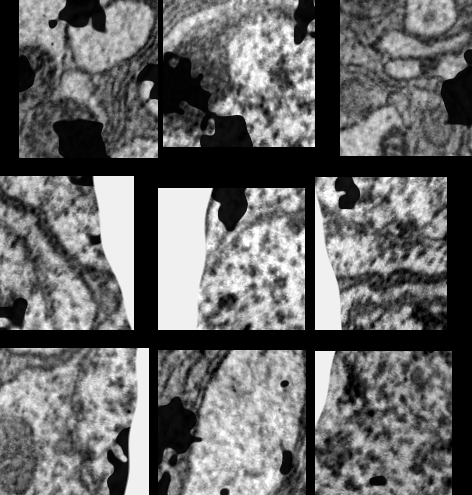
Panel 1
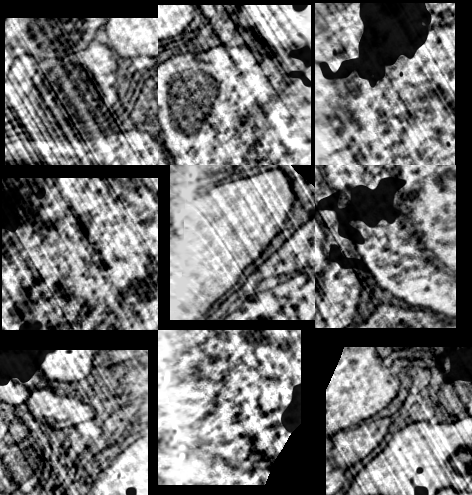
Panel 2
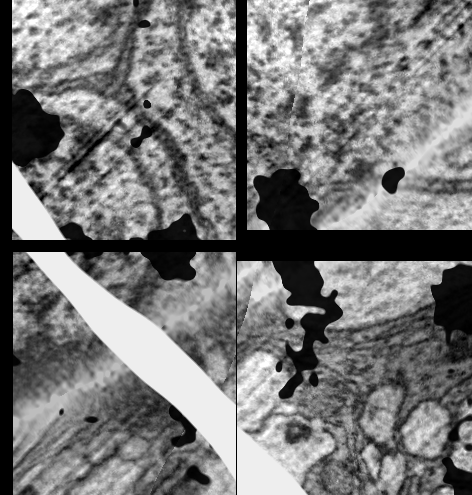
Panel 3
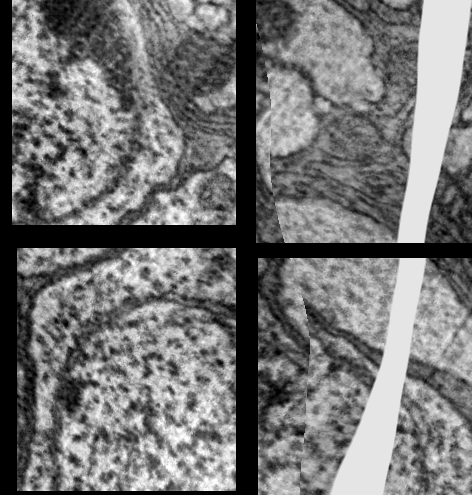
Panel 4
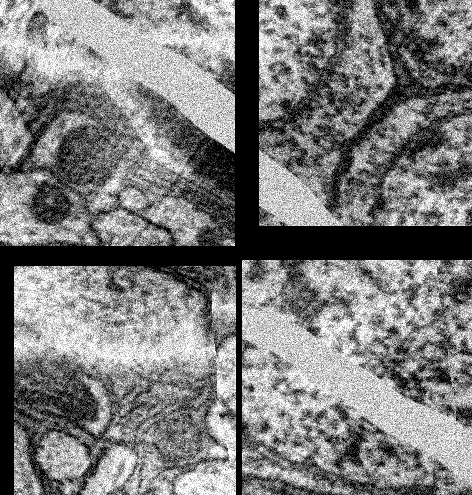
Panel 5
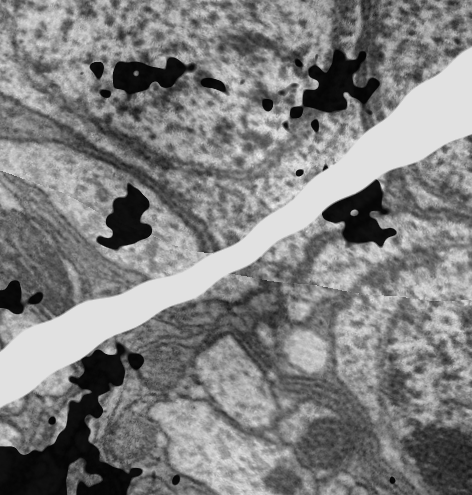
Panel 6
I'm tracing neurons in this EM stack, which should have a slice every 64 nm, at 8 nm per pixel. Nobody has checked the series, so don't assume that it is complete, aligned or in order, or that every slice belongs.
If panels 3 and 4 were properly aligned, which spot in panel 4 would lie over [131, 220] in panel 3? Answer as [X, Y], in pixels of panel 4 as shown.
[101, 157]

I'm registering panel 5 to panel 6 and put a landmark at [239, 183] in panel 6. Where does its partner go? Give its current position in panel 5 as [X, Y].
[274, 125]

